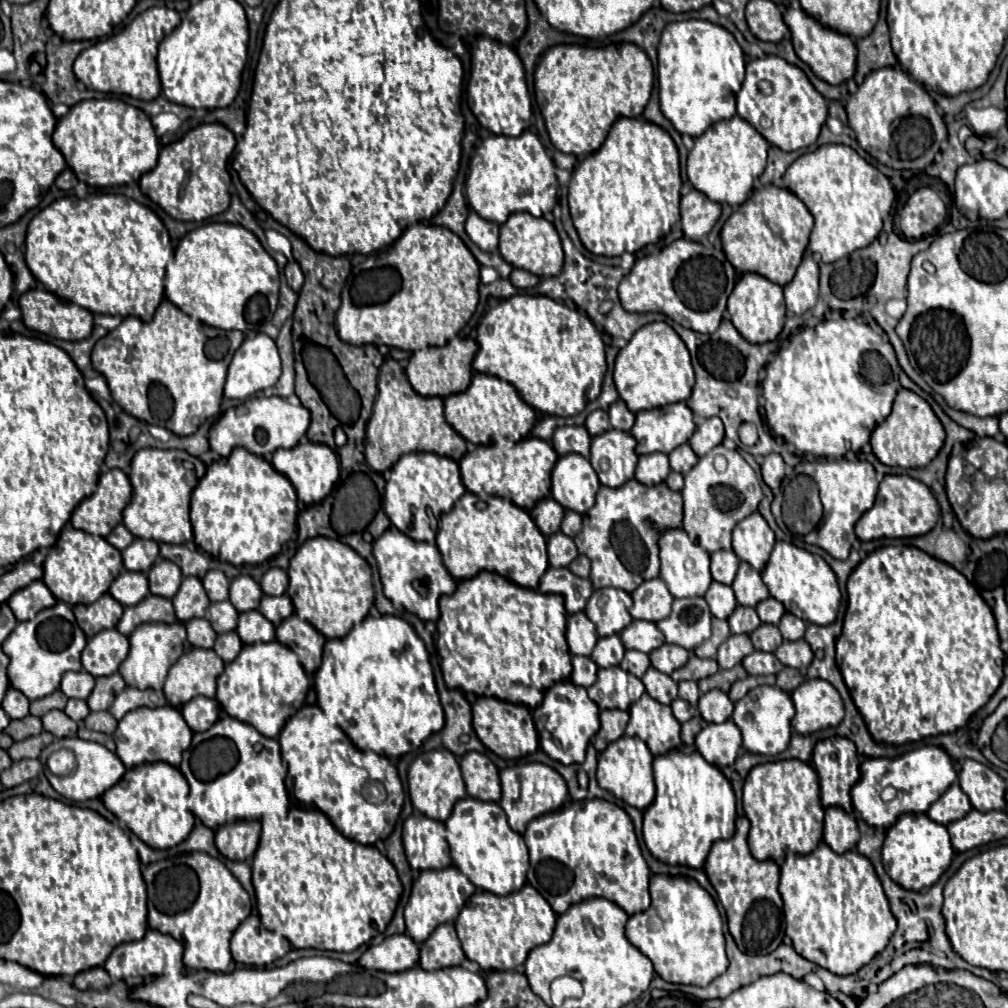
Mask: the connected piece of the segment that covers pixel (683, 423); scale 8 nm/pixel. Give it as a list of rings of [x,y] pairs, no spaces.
[[[672,403],[648,411],[638,411],[636,413],[636,423],[632,427],[632,437],[636,439],[636,455],[646,455],[646,453],[670,453],[682,443],[688,443],[692,437],[696,425],[694,425],[694,415],[688,409],[686,403]]]

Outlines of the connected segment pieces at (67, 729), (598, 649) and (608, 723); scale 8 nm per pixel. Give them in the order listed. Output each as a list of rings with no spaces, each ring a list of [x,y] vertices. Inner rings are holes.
[[[48,711],[42,717],[42,725],[44,725],[44,731],[52,733],[58,739],[76,737],[76,729],[78,729],[76,721],[72,721],[64,711]]]
[[[618,635],[598,639],[598,643],[594,647],[594,653],[592,653],[592,661],[602,669],[620,665],[622,657],[624,657],[624,645],[622,645]]]
[[[604,709],[600,711],[600,731],[594,737],[594,747],[598,751],[602,751],[608,743],[620,739],[620,735],[624,735],[626,723],[628,723],[628,713],[620,711],[620,709]]]

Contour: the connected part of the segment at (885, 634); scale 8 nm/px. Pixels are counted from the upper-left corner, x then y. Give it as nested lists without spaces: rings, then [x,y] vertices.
[[[888,545],[872,551],[850,575],[844,627],[836,641],[836,665],[878,743],[904,745],[962,729],[1000,687],[1004,661],[992,609],[952,565],[916,547]]]

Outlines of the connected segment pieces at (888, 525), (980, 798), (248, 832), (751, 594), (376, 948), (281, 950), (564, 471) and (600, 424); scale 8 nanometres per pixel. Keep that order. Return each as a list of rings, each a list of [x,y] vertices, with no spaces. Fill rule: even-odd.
[[[886,475],[880,483],[876,503],[870,511],[866,511],[856,523],[856,535],[860,541],[872,539],[898,539],[898,537],[918,537],[934,529],[940,519],[940,507],[932,491],[918,479],[908,475]]]
[[[964,759],[962,771],[958,775],[958,783],[962,791],[968,795],[974,809],[986,813],[1006,807],[1004,801],[1006,781],[990,767],[972,759]]]
[[[236,821],[216,829],[216,847],[230,861],[248,861],[256,853],[258,839],[258,821]]]
[[[740,563],[732,589],[734,589],[736,601],[744,607],[756,607],[760,601],[768,599],[768,595],[770,595],[760,573],[756,569],[752,569],[748,563]]]
[[[408,935],[386,937],[380,945],[370,945],[360,957],[360,965],[374,971],[408,971],[418,965],[420,947]]]
[[[256,913],[240,923],[230,939],[232,959],[248,967],[268,967],[276,959],[284,957],[290,949],[290,943],[282,935],[268,931]]]
[[[572,453],[560,457],[552,469],[552,499],[556,499],[564,509],[580,515],[586,513],[594,505],[598,489],[598,475],[582,455]]]
[[[598,409],[598,411],[592,411],[592,413],[588,415],[588,419],[586,419],[586,425],[584,425],[584,427],[588,429],[588,433],[590,433],[592,437],[596,437],[596,435],[602,435],[604,431],[608,431],[608,429],[610,429],[608,413],[606,413],[606,411],[602,411],[602,409]]]

